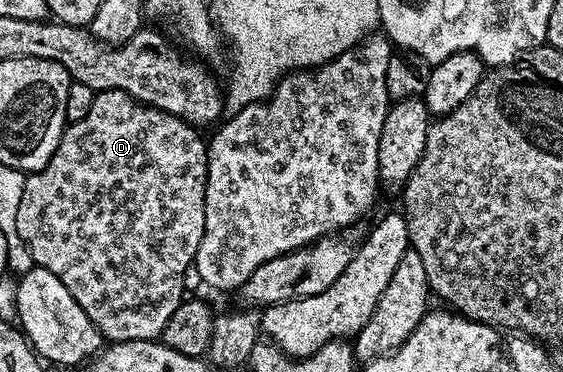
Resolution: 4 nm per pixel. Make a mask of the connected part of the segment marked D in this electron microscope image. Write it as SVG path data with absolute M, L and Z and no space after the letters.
M105 90L96 92L93 106L89 106L89 114L81 118L81 122L73 122L63 129L63 137L49 162L41 170L30 173L24 179L21 190L21 206L17 206L17 234L19 240L31 252L32 261L38 267L49 270L49 274L57 274L73 294L77 306L89 314L92 322L99 327L99 332L108 341L117 340L154 340L162 337L165 322L173 318L173 310L185 299L183 279L195 263L195 255L201 246L201 238L205 230L205 190L207 189L207 146L208 141L198 136L192 125L181 118L170 116L160 108L150 108L140 104L129 94L121 90Z

